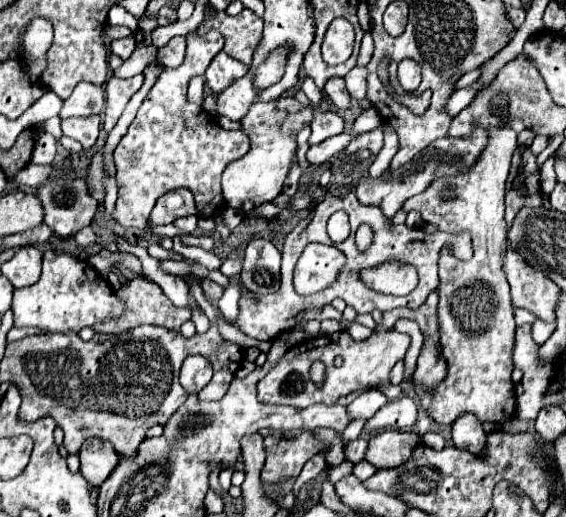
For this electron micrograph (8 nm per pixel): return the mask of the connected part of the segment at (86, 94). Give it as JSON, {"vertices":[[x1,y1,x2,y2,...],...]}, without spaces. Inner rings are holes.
{"vertices":[[82,82,74,88,68,100,64,100,64,106,60,110,60,118,72,118,72,116,92,116,100,114,104,108,104,92,100,86]]}

